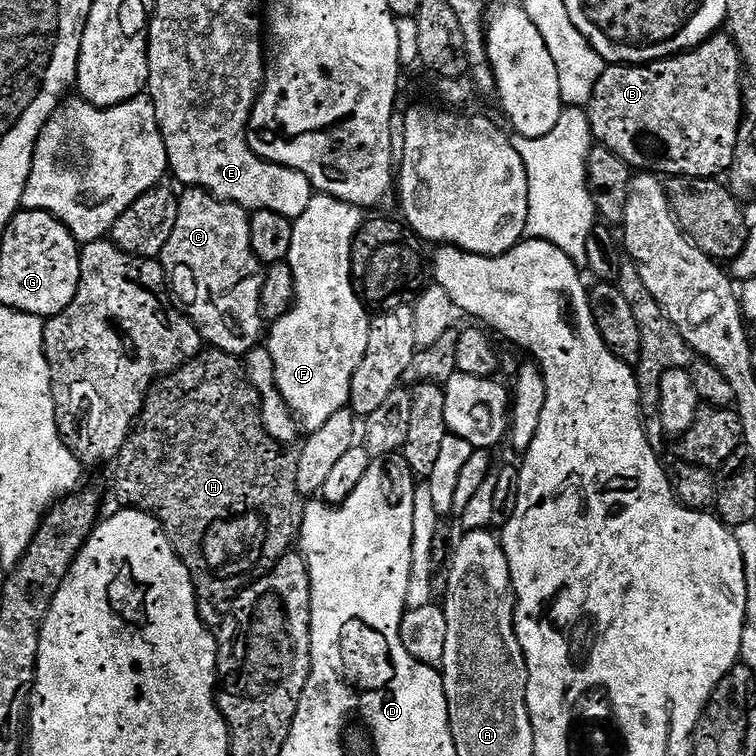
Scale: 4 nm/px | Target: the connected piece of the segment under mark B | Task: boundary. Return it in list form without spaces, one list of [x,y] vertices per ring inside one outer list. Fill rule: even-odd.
[[[728,34],[709,36],[697,48],[651,64],[605,67],[598,86],[594,86],[592,100],[586,105],[595,143],[620,156],[632,170],[655,170],[669,177],[723,177],[734,162],[734,146],[738,146],[740,120],[744,117],[746,88],[740,85],[740,72],[742,76],[740,47]]]

